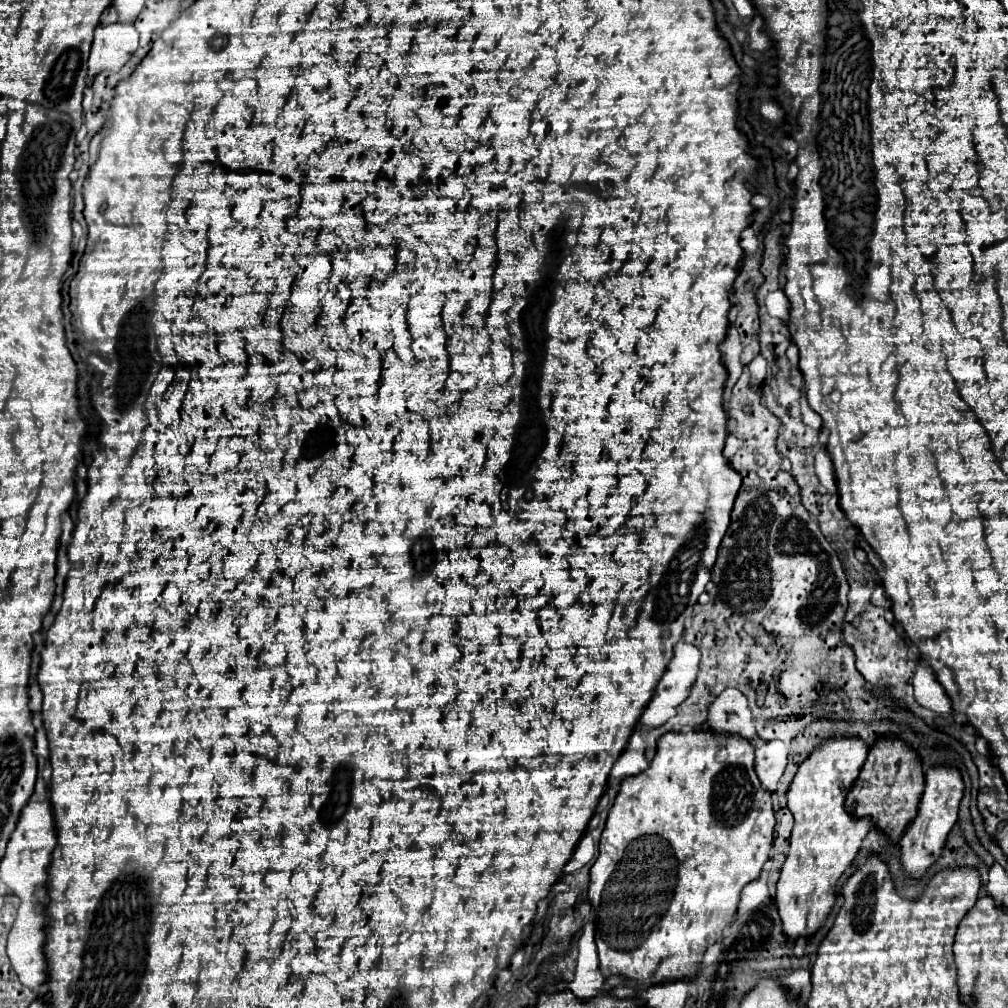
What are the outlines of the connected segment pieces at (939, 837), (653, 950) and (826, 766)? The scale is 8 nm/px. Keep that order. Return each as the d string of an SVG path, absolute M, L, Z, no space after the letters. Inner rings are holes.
M929 768L925 776L925 792L919 802L919 814L903 834L899 846L901 846L901 868L907 872L909 878L921 878L925 872L939 860L947 834L957 822L957 810L963 796L963 780L961 774L955 768Z
M691 730L691 732L669 732L665 734L659 744L655 758L651 760L651 768L637 778L625 778L621 790L609 810L607 826L601 834L599 842L599 856L591 866L591 882L589 882L589 902L595 910L595 940L599 948L599 966L605 978L609 976L623 976L627 980L635 980L639 988L657 986L663 982L677 982L685 978L695 978L697 970L703 962L703 954L707 946L715 944L723 928L731 924L743 886L757 880L761 874L763 864L769 860L771 844L773 844L773 826L775 826L775 812L771 806L771 794L763 790L755 770L753 770L753 744L741 736L717 736L709 730Z
M857 738L829 740L817 754L811 754L797 770L787 792L789 810L795 816L789 854L781 868L775 904L781 916L781 930L787 942L811 938L827 920L835 898L837 882L855 862L863 838L871 830L869 818L849 818L845 798L853 782L859 778L867 758L865 744Z

